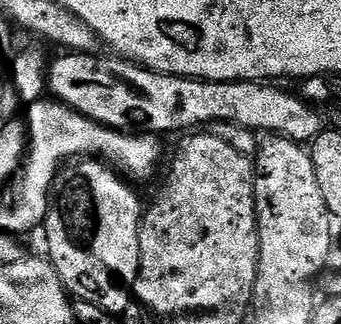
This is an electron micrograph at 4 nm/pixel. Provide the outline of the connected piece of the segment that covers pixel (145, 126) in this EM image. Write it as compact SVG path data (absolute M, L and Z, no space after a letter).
M65 52L62 58L53 58L47 71L47 90L56 101L69 106L75 112L87 116L92 122L112 130L122 130L125 134L151 134L166 136L176 130L193 132L198 128L208 127L215 122L232 122L254 132L278 134L292 138L302 144L312 143L322 133L323 118L320 113L304 98L296 93L288 94L285 90L276 90L276 85L260 82L207 82L195 78L180 78L174 74L156 74L116 56L100 58L97 52Z

